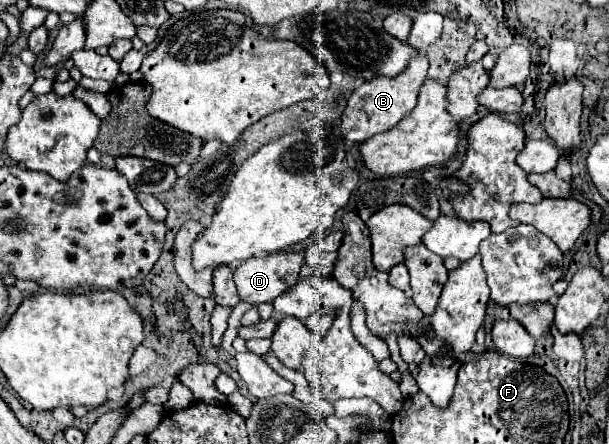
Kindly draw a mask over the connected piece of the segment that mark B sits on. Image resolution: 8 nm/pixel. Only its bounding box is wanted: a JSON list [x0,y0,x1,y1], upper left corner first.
[340,54,428,142]

